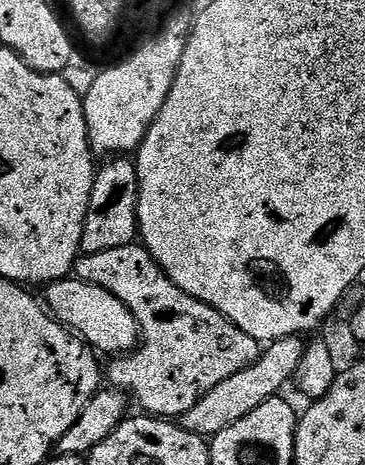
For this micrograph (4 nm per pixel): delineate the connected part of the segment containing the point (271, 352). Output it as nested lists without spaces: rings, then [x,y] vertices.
[[[288,336],[284,340],[275,340],[263,351],[262,357],[251,364],[249,368],[232,374],[232,378],[224,378],[220,386],[208,390],[181,417],[180,423],[183,428],[203,438],[212,438],[220,430],[232,426],[232,422],[240,422],[244,414],[252,414],[260,402],[268,402],[268,398],[279,395],[286,383],[293,381],[298,375],[299,368],[306,358],[307,345],[296,336]]]

